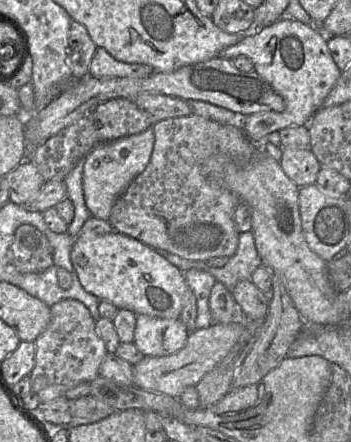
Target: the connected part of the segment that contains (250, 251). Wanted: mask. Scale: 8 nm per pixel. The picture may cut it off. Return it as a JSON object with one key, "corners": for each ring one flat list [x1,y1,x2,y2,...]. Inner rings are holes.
{"corners":[[243,232,239,235,237,251,231,256,225,266,214,268,218,280,232,292,239,281,250,280,253,272,262,265,262,260,256,250,253,233]]}

